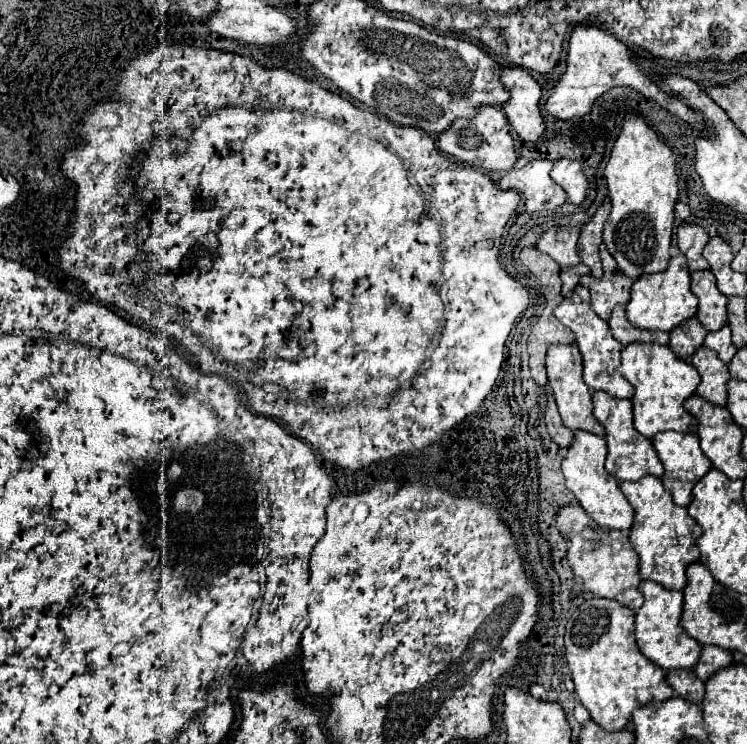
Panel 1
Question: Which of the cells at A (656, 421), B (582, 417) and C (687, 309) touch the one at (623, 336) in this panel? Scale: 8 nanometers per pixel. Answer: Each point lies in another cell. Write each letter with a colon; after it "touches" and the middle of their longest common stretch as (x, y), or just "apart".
A: touches (646, 342)
B: apart
C: touches (639, 327)

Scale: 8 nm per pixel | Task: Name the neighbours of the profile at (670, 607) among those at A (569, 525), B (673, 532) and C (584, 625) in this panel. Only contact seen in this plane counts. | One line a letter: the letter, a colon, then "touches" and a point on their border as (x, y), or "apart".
A: touches (641, 594)
B: touches (661, 585)
C: touches (640, 650)

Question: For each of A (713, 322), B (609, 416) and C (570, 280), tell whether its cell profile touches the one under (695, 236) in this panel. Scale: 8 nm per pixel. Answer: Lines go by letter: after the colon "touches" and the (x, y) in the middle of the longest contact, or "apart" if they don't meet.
A: touches (699, 270)
B: apart
C: apart

